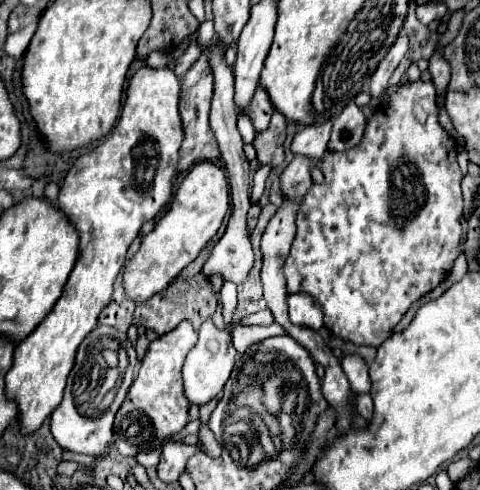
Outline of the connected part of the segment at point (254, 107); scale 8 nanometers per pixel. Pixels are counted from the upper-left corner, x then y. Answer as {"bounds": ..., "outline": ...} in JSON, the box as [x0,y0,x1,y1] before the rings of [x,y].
{"bounds":[249,87,273,133],"outline":[[[257,87],[255,97],[251,101],[251,107],[249,107],[249,117],[251,117],[257,133],[261,133],[261,131],[265,131],[269,127],[271,115],[273,115],[273,105],[271,105],[269,97],[265,97],[263,87]]]}

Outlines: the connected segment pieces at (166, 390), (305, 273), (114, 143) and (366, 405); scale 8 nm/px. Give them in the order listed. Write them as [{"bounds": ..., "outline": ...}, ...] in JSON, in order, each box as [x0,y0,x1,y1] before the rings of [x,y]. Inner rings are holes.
[{"bounds":[115,321,197,457],"outline":[[[181,321],[173,331],[157,337],[139,367],[137,379],[133,381],[125,403],[115,417],[115,447],[121,455],[133,457],[141,449],[147,451],[157,445],[157,441],[169,441],[171,435],[179,433],[189,421],[189,401],[183,395],[181,365],[189,349],[197,343],[197,333],[189,321]]]},{"bounds":[285,81,463,347],"outline":[[[405,81],[385,105],[377,107],[375,113],[369,119],[367,131],[363,135],[363,141],[349,149],[349,151],[327,151],[321,161],[321,171],[325,175],[325,181],[321,185],[313,185],[311,191],[305,195],[295,223],[297,223],[297,233],[291,245],[291,251],[285,259],[285,277],[287,277],[287,289],[289,293],[309,293],[325,313],[325,327],[331,329],[337,337],[351,341],[355,345],[371,345],[379,347],[395,329],[395,325],[403,319],[403,315],[411,309],[415,301],[419,301],[423,295],[433,291],[451,271],[455,259],[461,253],[461,239],[463,239],[463,227],[461,227],[461,213],[463,213],[463,197],[461,197],[461,179],[463,173],[457,163],[457,145],[455,139],[439,125],[437,121],[437,103],[435,103],[437,91],[431,81]]]},{"bounds":[5,67,183,435],"outline":[[[141,67],[129,79],[121,117],[119,117],[117,125],[113,127],[113,131],[107,135],[107,139],[97,149],[83,155],[69,169],[67,177],[63,179],[63,185],[59,191],[59,209],[65,213],[65,217],[77,229],[79,257],[75,261],[75,267],[69,275],[65,289],[63,289],[63,295],[59,297],[55,307],[37,325],[37,329],[15,347],[13,367],[9,369],[9,373],[5,377],[5,395],[7,395],[7,399],[15,401],[19,407],[19,421],[21,421],[23,435],[35,433],[43,425],[43,421],[61,403],[67,377],[75,363],[77,347],[91,333],[91,329],[97,325],[99,313],[111,301],[113,283],[125,263],[125,253],[127,253],[129,245],[137,237],[141,225],[145,221],[151,221],[171,199],[175,165],[177,165],[179,147],[183,141],[183,123],[179,117],[179,93],[181,93],[181,85],[179,85],[177,75],[171,69]]]},{"bounds":[355,393,373,421],"outline":[[[369,393],[357,395],[355,405],[357,405],[357,413],[359,413],[361,417],[365,417],[367,421],[373,417],[373,401],[371,401],[371,395],[369,395]]]}]

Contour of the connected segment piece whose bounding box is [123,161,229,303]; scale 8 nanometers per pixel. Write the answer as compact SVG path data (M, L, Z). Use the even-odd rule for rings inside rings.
M201 161L183 177L177 193L171 199L167 213L159 219L155 229L141 239L141 247L135 257L125 265L123 285L127 297L135 303L143 303L155 293L163 291L173 277L187 267L211 237L219 231L223 217L229 211L229 189L221 167L211 161Z

